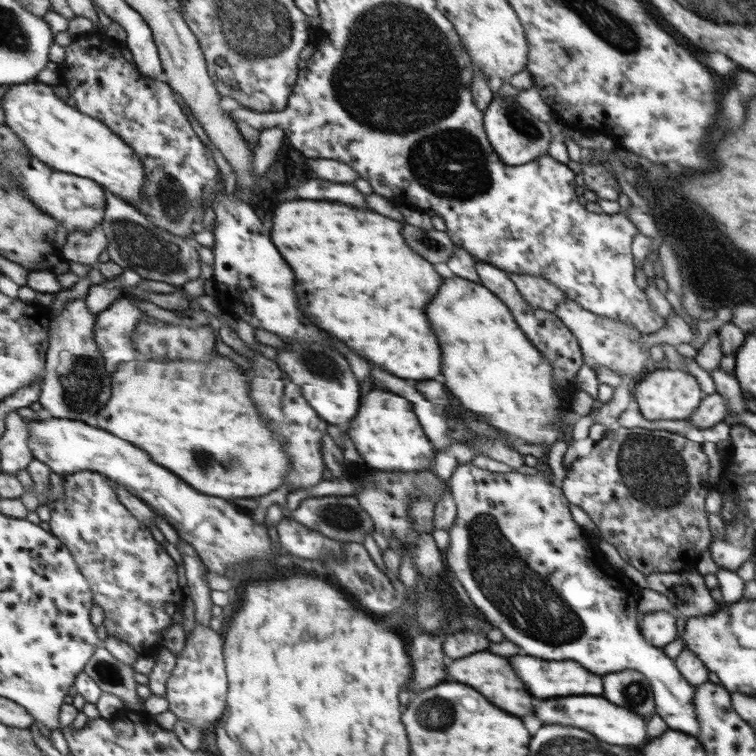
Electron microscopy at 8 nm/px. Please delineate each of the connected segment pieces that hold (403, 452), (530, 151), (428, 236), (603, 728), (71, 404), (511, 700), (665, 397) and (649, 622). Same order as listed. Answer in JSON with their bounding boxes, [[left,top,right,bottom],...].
[[348,390,432,473],[484,91,550,166],[404,226,456,264],[536,696,650,746],[40,299,112,422],[446,652,536,716],[632,367,702,421],[641,609,683,648]]

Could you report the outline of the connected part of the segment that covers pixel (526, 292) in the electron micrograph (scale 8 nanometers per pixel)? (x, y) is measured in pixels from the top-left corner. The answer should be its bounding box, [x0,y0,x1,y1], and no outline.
[506,273,568,312]

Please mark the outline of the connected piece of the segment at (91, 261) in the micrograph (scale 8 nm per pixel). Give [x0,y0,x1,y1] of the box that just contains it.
[61,224,110,267]

